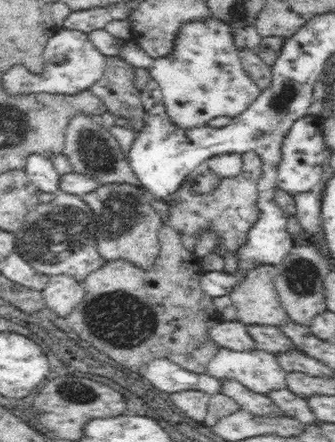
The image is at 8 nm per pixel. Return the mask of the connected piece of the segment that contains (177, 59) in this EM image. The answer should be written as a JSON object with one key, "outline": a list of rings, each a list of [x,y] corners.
{"outline":[[[208,17],[206,20],[193,20],[193,22],[187,22],[187,24],[181,26],[181,32],[179,32],[179,36],[177,36],[177,40],[175,40],[173,53],[169,54],[169,56],[161,56],[161,58],[153,59],[153,66],[148,70],[152,78],[159,83],[161,93],[163,93],[163,103],[167,112],[167,117],[171,119],[171,123],[175,123],[177,127],[181,127],[183,131],[189,131],[190,129],[207,125],[216,117],[227,116],[233,118],[238,116],[245,112],[245,110],[247,110],[247,108],[262,94],[262,91],[258,88],[255,82],[252,81],[252,78],[247,75],[247,72],[245,72],[244,66],[242,65],[242,59],[237,55],[238,49],[233,43],[233,35],[231,35],[233,31],[235,31],[233,26],[217,19],[216,17]]]}

